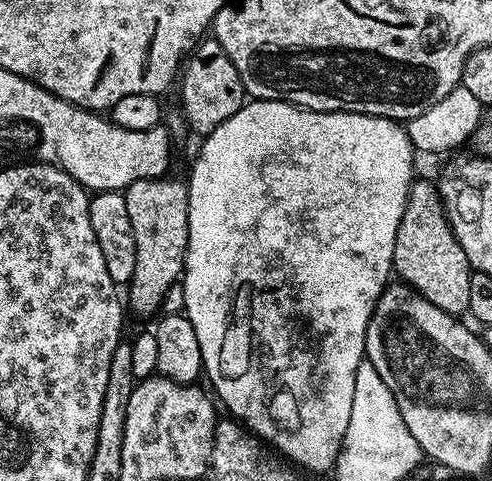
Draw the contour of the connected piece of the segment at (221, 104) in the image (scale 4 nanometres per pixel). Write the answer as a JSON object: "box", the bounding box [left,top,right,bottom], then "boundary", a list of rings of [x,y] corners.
{"box":[178,38,243,134],"boundary":[[[213,38],[200,39],[190,53],[190,59],[191,65],[182,69],[181,83],[178,85],[179,96],[183,99],[183,116],[193,131],[206,134],[217,130],[221,122],[225,122],[237,109],[243,107],[243,83],[241,74],[237,74],[237,66],[229,62],[229,58]]]}

